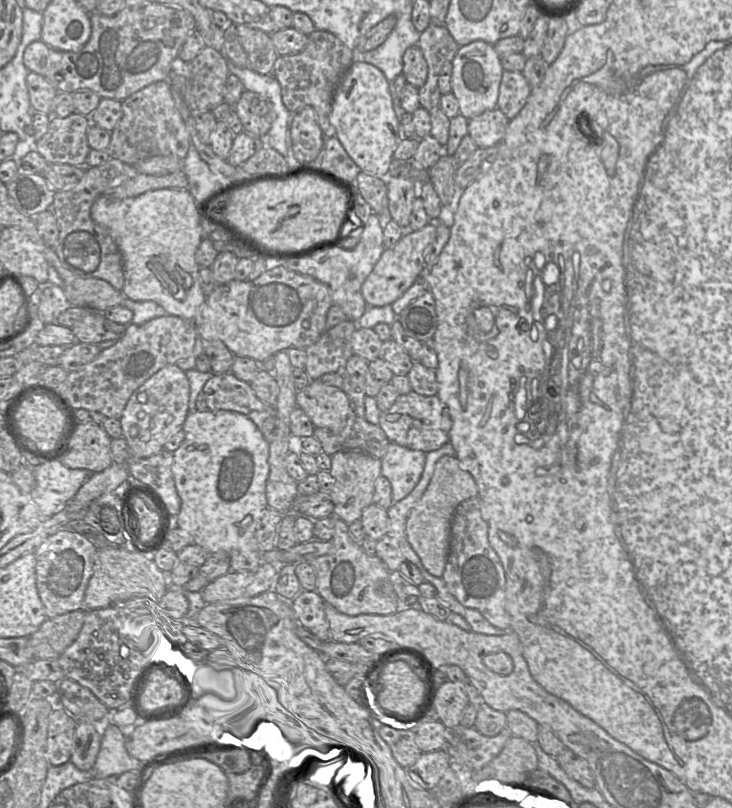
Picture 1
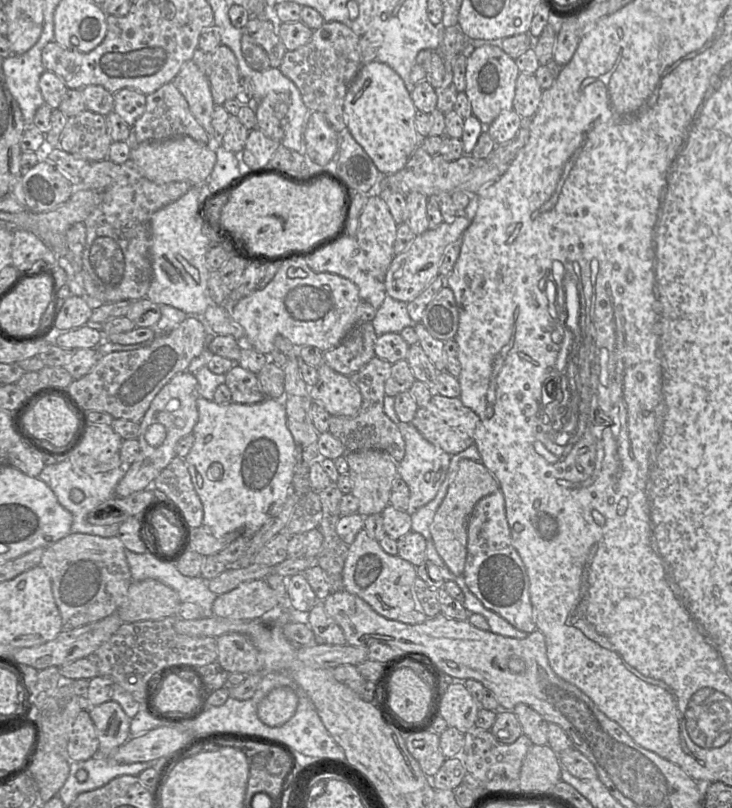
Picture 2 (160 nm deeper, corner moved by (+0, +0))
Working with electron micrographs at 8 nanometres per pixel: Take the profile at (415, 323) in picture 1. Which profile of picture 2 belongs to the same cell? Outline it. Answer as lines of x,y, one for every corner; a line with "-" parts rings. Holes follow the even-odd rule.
444,286
428,303
419,323
436,339
454,339
459,326
459,309
448,286

